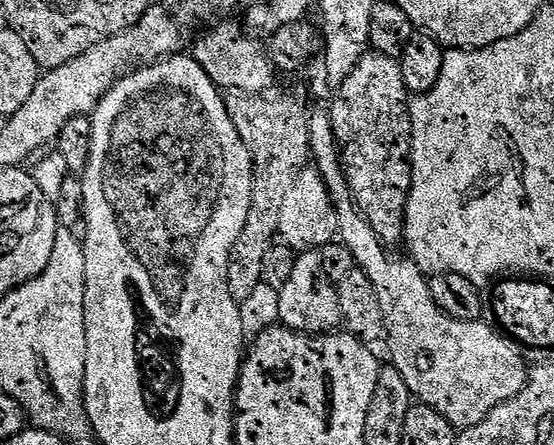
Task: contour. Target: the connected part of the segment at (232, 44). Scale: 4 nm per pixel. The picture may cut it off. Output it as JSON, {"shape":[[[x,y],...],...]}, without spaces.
{"shape":[[[223,20],[220,26],[207,30],[195,42],[193,57],[197,64],[213,80],[213,84],[224,91],[243,91],[247,94],[262,95],[270,91],[277,79],[277,71],[267,59],[267,52],[262,41],[256,40],[240,23]]]}

